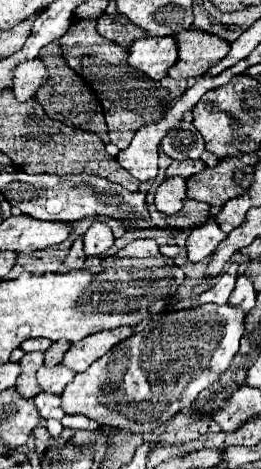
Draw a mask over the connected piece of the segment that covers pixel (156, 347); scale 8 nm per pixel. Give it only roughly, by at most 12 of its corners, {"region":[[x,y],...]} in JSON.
{"region":[[237,305],[149,321],[61,393],[65,413],[157,429],[229,369]]}

